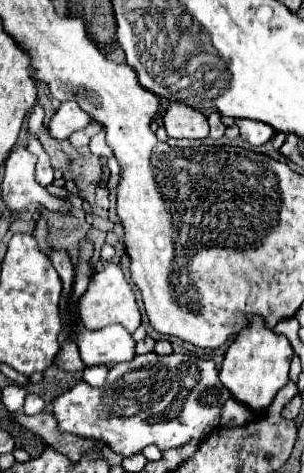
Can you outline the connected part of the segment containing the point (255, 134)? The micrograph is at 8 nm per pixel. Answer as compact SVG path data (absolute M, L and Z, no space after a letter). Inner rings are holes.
M241 119L241 121L235 121L235 123L241 129L241 139L247 141L249 145L265 145L273 137L273 129L269 129L269 125L261 123L261 121Z

